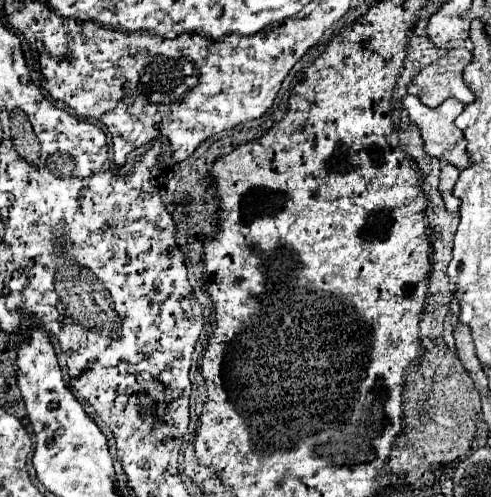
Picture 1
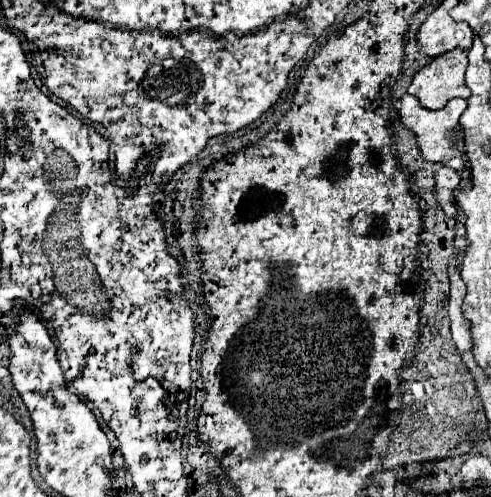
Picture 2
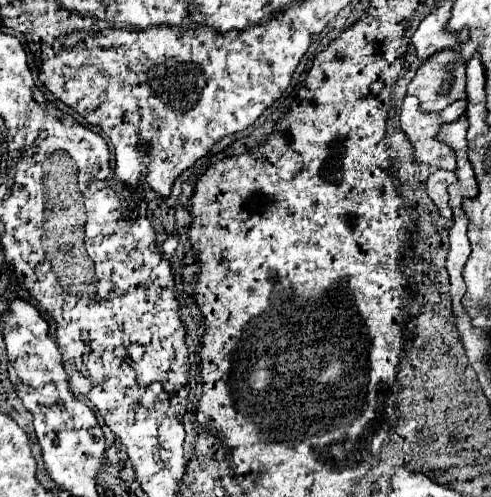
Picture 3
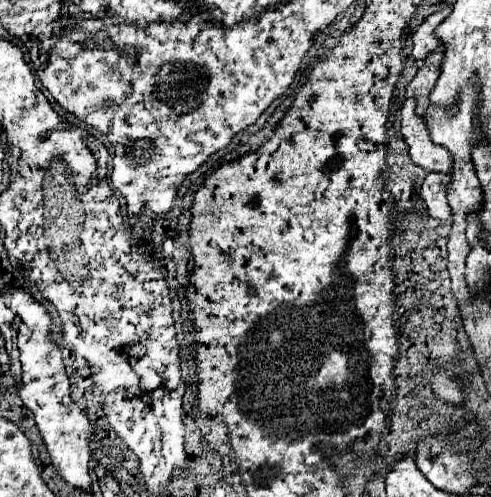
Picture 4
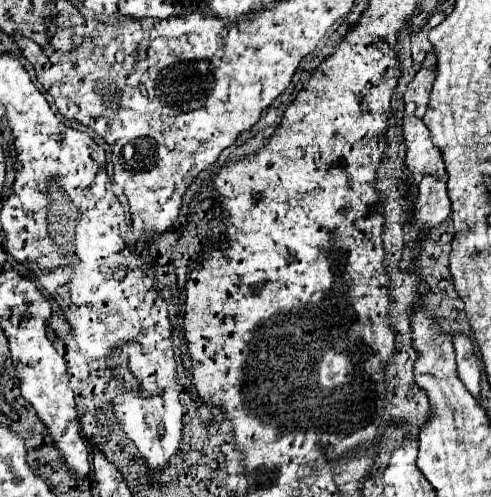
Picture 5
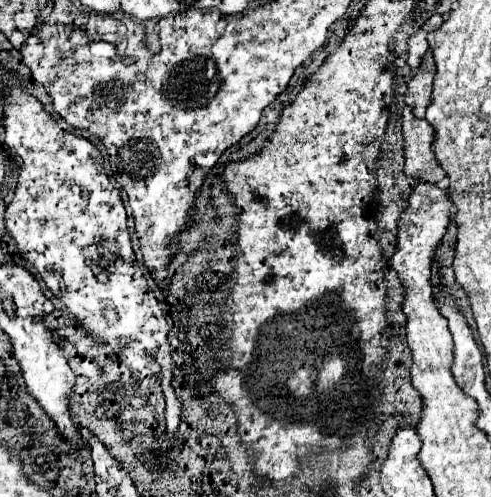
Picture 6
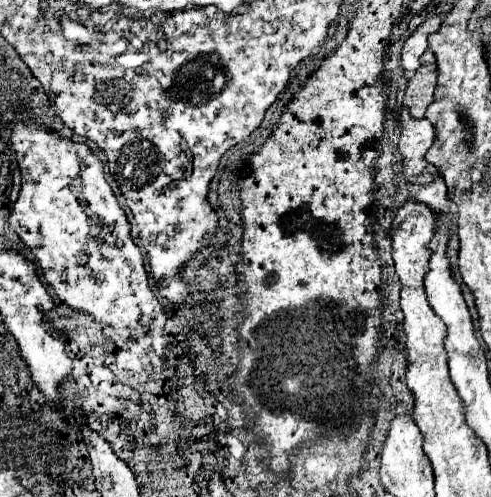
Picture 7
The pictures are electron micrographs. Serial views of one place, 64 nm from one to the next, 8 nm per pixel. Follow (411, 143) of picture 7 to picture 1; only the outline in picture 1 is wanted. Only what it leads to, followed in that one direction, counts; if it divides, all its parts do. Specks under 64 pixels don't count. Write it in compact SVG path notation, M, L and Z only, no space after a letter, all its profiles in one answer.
M404 96L404 108L408 110L408 116L410 120L422 130L422 140L424 140L424 150L434 156L434 158L440 158L440 160L446 160L450 164L454 164L456 168L464 170L472 164L470 156L468 156L468 150L466 150L466 140L464 140L464 134L454 126L454 120L456 116L464 110L464 106L458 102L458 100L444 100L440 106L436 108L428 108L426 104L422 104L420 100L416 100L416 96Z

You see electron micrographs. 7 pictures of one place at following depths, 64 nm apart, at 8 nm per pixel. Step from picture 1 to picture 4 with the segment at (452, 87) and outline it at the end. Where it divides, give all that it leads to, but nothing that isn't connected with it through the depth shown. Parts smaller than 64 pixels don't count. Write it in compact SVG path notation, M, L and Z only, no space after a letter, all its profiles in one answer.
M432 52L420 66L414 80L406 86L406 96L418 100L418 106L416 106L418 116L424 116L430 108L434 108L430 102L430 92L436 86L436 80L442 72L442 60L444 60L442 52Z

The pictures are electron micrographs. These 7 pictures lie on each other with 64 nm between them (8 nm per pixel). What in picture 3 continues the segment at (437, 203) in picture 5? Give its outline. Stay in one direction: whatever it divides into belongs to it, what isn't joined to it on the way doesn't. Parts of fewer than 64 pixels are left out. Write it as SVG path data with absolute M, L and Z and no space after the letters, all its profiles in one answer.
M434 170L428 178L428 196L434 200L436 208L440 210L440 216L450 218L452 208L448 206L448 186L456 184L456 174L448 170Z

